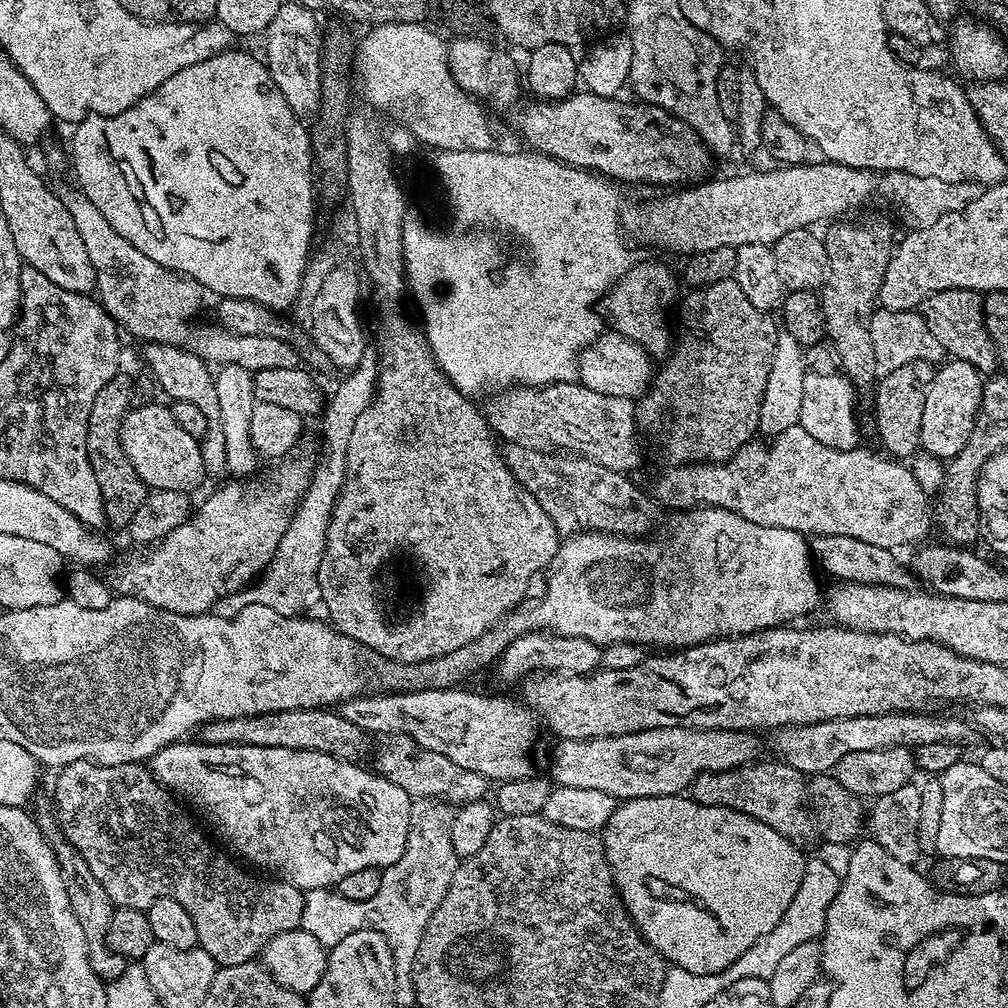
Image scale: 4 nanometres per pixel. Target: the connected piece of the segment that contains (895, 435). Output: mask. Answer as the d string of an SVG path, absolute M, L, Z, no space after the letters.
M919 360L906 366L898 366L898 370L883 373L879 377L874 388L876 428L880 431L879 447L889 457L911 458L921 451L922 406L926 406L926 390L932 380L933 371L933 365L928 361Z

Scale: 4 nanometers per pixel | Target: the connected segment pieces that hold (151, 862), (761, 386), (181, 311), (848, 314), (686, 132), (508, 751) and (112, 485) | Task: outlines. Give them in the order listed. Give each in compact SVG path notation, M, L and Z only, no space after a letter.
M83 760L70 762L55 776L56 823L64 837L76 847L86 866L90 866L90 874L102 882L116 908L146 910L163 896L182 902L190 918L194 918L194 930L198 930L197 945L206 950L221 968L253 963L263 953L270 938L300 927L304 892L279 878L263 880L260 876L251 876L247 872L249 869L237 863L231 855L223 856L196 829L195 822L180 813L177 797L159 784L143 763L106 766Z
M725 278L696 286L680 308L680 320L692 336L675 337L670 351L659 365L654 383L635 401L641 425L655 420L664 423L664 452L672 464L719 462L728 460L742 446L753 443L760 427L762 394L766 394L766 378L770 378L770 362L774 362L774 346L780 332L778 324L762 309L756 308L751 295L738 286L735 278Z
M79 187L59 189L58 195L62 206L70 210L70 218L74 218L74 226L78 226L78 234L90 253L90 263L94 265L96 275L95 295L127 335L129 332L137 336L140 342L173 344L195 353L205 363L238 365L254 374L266 368L299 367L297 352L278 338L236 336L219 326L192 328L191 320L199 314L206 297L205 289L197 280L154 262L154 258L146 258L146 254L130 243L123 232L114 230L114 226L106 222L106 214L102 214Z
M864 216L861 220L844 218L833 223L828 233L823 233L822 239L826 246L828 259L828 277L818 295L822 314L826 318L826 336L838 346L838 354L842 357L840 372L848 377L849 382L856 387L857 393L871 393L878 380L878 369L874 358L874 346L870 343L870 318L878 307L880 287L887 267L890 264L894 249L892 240L892 224L884 216Z
M576 90L564 100L531 102L532 104L526 105L517 114L516 128L531 151L538 152L542 156L551 156L553 160L569 168L582 168L593 174L599 174L612 182L625 180L628 184L684 186L709 175L707 174L709 150L700 139L700 135L689 124L679 120L673 112L667 112L653 104L643 102L631 104L624 99L599 96L587 90Z
M457 686L355 696L339 705L338 711L346 722L354 722L363 732L409 736L418 746L450 758L454 766L474 770L490 782L503 782L533 775L528 755L536 744L540 728L542 730L542 721L535 708L517 700L483 696Z
M117 374L102 386L101 392L94 398L94 406L90 406L90 422L86 426L86 454L90 458L90 470L94 470L94 478L98 482L98 490L102 490L104 518L109 525L120 530L127 529L134 518L134 510L147 498L150 489L144 485L142 478L130 466L130 458L122 450L120 427L124 415L130 410L129 377Z

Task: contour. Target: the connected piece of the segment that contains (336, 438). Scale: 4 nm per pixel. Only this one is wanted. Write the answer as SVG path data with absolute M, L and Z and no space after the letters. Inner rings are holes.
M361 359L355 365L353 376L348 376L340 384L336 397L331 397L322 409L322 419L319 421L320 432L324 435L324 457L312 469L312 484L304 492L299 504L296 506L292 519L288 522L286 534L282 534L282 542L278 542L278 550L274 558L260 573L258 579L242 592L233 596L223 596L214 609L218 616L235 616L247 604L270 606L283 609L284 604L292 600L291 611L304 614L309 610L308 604L316 604L318 597L312 592L312 584L316 580L316 571L322 562L322 554L326 546L326 530L330 522L332 508L340 493L344 481L344 466L346 460L346 442L350 442L350 430L354 430L354 422L358 422L358 414L366 410L376 391L376 370L378 367L375 359ZM293 588L292 596L288 591Z

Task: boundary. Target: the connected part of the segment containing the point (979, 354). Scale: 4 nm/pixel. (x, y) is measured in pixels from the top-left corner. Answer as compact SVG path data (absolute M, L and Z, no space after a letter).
M950 289L933 294L920 306L921 315L934 331L934 336L945 350L962 362L970 362L981 374L997 371L994 342L989 336L984 318L983 297L970 289Z

